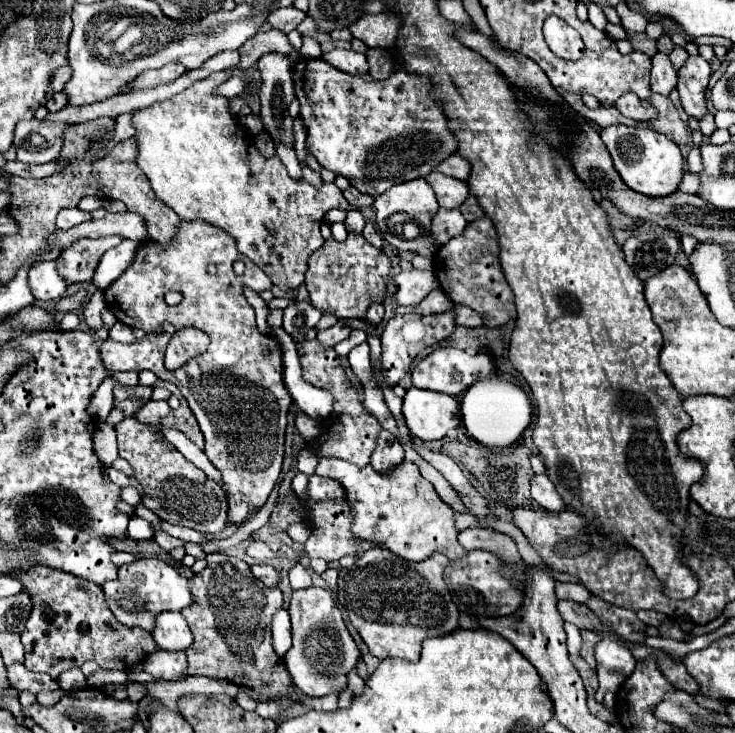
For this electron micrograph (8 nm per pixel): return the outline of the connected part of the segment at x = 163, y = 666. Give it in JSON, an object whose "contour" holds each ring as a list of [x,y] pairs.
{"contour":[[[155,651],[145,659],[145,667],[147,673],[151,673],[153,677],[159,679],[169,679],[169,681],[179,681],[185,679],[185,671],[187,671],[187,657],[181,651]]]}

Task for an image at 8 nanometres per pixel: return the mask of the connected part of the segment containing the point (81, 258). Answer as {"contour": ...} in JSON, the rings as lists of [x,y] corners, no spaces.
{"contour":[[[113,235],[113,237],[99,237],[95,241],[81,239],[79,243],[73,243],[71,247],[67,247],[67,251],[61,253],[59,273],[67,279],[67,283],[91,281],[95,263],[99,263],[103,251],[119,245],[121,241],[125,241],[125,237]]]}

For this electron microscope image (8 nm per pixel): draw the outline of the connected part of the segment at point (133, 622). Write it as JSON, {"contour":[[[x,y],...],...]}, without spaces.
{"contour":[[[139,559],[131,565],[119,567],[119,577],[115,581],[103,583],[103,593],[107,607],[125,627],[143,627],[153,631],[155,617],[163,611],[183,611],[193,603],[193,593],[189,589],[189,579],[183,577],[173,565],[161,559]]]}

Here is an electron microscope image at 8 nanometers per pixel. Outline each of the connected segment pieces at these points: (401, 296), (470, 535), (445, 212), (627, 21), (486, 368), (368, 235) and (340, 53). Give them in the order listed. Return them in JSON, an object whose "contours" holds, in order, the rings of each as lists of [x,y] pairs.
{"contours":[[[[411,269],[411,271],[401,271],[399,275],[393,277],[393,299],[397,305],[407,305],[415,307],[423,301],[423,297],[433,289],[439,287],[435,273],[421,271],[421,269]]],[[[485,527],[463,529],[463,531],[459,531],[459,543],[463,547],[467,547],[467,551],[471,551],[471,549],[491,551],[507,563],[517,563],[521,559],[519,551],[517,551],[517,543],[509,535],[499,533],[495,529],[485,529]]],[[[439,209],[431,229],[433,229],[437,245],[443,245],[451,237],[461,235],[465,231],[465,227],[467,227],[467,221],[459,209]]],[[[617,7],[617,13],[621,17],[621,25],[627,31],[645,31],[647,17],[639,15],[639,11],[633,11],[631,7]]],[[[439,347],[433,353],[429,353],[423,361],[417,363],[417,367],[413,369],[411,377],[413,377],[413,385],[419,389],[429,389],[429,391],[437,391],[437,393],[447,393],[457,397],[459,393],[463,393],[471,383],[485,379],[489,373],[493,371],[493,361],[489,355],[485,353],[477,353],[477,355],[467,355],[461,349],[455,347]]],[[[366,220],[366,224],[362,234],[370,244],[378,249],[382,249],[381,235],[377,233],[373,223],[370,220]]],[[[333,49],[329,53],[323,53],[321,57],[329,65],[333,65],[339,71],[345,71],[349,75],[363,75],[367,73],[367,59],[363,53],[357,51],[345,51],[345,49]]]]}

